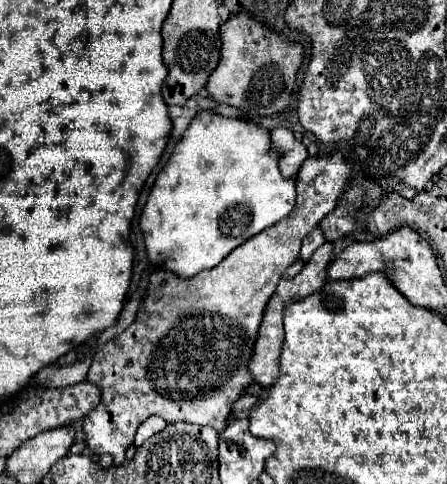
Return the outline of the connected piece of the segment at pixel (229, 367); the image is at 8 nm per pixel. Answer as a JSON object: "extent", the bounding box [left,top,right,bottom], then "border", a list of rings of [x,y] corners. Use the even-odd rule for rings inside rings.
{"extent":[82,153,350,465],"border":[[[340,153],[330,157],[308,157],[296,181],[296,207],[288,217],[272,225],[272,229],[266,229],[264,233],[252,237],[252,241],[236,247],[232,257],[226,257],[226,261],[216,265],[216,269],[204,271],[188,281],[178,279],[164,269],[156,269],[148,277],[148,287],[142,297],[144,303],[136,313],[136,321],[124,333],[110,339],[106,347],[94,355],[86,375],[86,381],[96,383],[102,391],[98,407],[84,417],[82,425],[84,443],[94,455],[110,455],[114,465],[122,465],[126,449],[134,443],[136,429],[152,415],[162,417],[166,423],[184,421],[192,425],[210,425],[218,433],[224,431],[232,403],[252,381],[246,365],[252,357],[252,347],[268,297],[274,293],[282,273],[298,257],[300,243],[306,233],[310,233],[322,221],[322,217],[336,207],[348,177],[350,165]]]}

